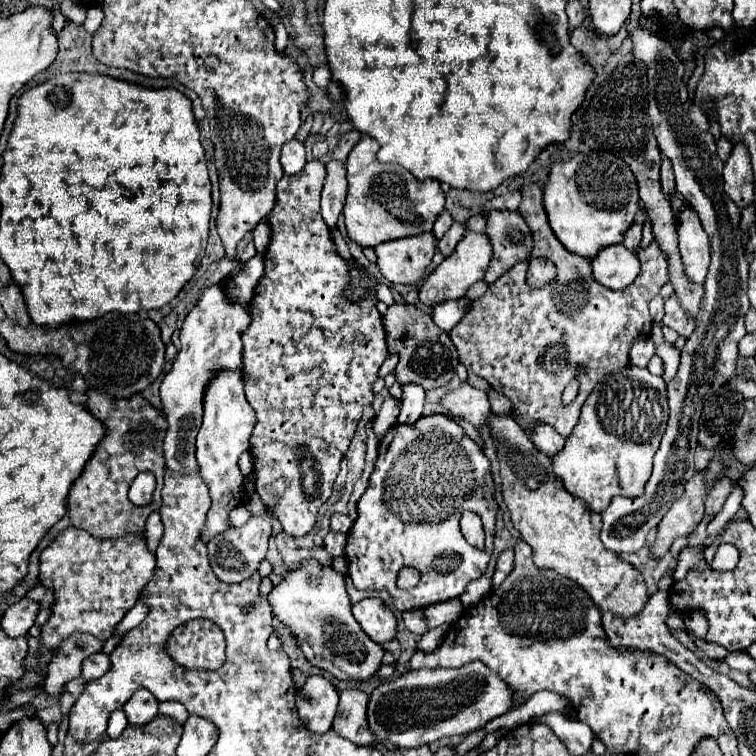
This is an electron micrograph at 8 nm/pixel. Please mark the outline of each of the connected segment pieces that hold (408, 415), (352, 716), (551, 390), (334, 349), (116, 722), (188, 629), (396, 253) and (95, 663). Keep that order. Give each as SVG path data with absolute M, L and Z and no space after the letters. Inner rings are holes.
M404 385L404 401L398 415L400 425L414 425L422 417L424 409L424 389L420 385Z
M360 689L340 691L340 705L338 715L334 719L334 731L340 733L344 739L362 747L384 743L372 735L366 719L366 707L368 695L364 691Z
M536 183L522 187L522 205L518 213L532 229L534 247L530 257L548 257L556 265L554 283L532 289L526 283L528 259L516 263L470 305L450 337L468 373L484 377L492 389L512 401L512 417L516 417L522 429L532 431L538 423L546 423L562 437L570 437L578 423L582 403L596 383L604 375L624 369L632 345L650 337L652 317L648 313L648 303L658 295L660 285L668 281L668 263L660 249L656 249L656 243L644 251L638 249L642 263L640 275L624 291L612 291L594 281L590 259L570 253L556 239L542 205L542 189ZM576 271L578 297L574 289ZM560 317L564 317L564 335L560 335ZM582 365L588 367L586 373L576 375L580 381L580 393L574 403L562 405L562 391L574 377L574 367Z
M308 161L298 175L284 175L280 179L280 185L276 187L276 209L272 209L268 215L272 225L272 241L264 253L266 271L254 289L250 309L252 323L242 337L244 391L258 419L250 439L256 493L262 497L264 505L276 513L284 533L292 537L302 537L314 529L318 509L332 493L332 483L340 471L340 461L354 437L362 409L374 401L370 389L378 379L380 365L388 357L386 333L382 317L376 309L376 301L368 297L368 301L360 301L360 305L348 305L348 301L340 297L344 287L348 287L348 269L356 265L356 261L344 261L336 253L330 229L324 225L320 215L320 191L324 177L324 163ZM280 475L286 479L288 487L282 495L274 495L266 487L280 479Z
M120 709L120 711L114 711L112 717L108 719L108 729L106 729L108 737L112 737L112 739L120 737L120 733L122 733L122 729L124 729L126 725L128 725L128 721L126 721L124 711L122 711L122 709Z
M188 621L168 639L168 653L186 669L220 669L226 659L224 633L212 621Z
M420 233L416 237L404 237L404 241L386 241L384 245L378 245L374 251L378 255L380 273L390 283L404 283L404 285L416 283L424 277L424 269L430 265L436 253L436 237L434 233Z
M96 653L96 655L88 657L88 661L84 661L84 665L82 665L82 677L84 677L86 681L98 679L98 677L102 677L104 673L108 673L110 667L112 667L110 655L106 655L106 653Z

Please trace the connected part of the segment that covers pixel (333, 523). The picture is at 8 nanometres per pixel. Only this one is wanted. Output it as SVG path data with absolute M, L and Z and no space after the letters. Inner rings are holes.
M334 513L332 519L330 519L330 527L332 527L332 531L336 531L336 533L348 533L350 527L352 527L352 519L350 519L348 515Z

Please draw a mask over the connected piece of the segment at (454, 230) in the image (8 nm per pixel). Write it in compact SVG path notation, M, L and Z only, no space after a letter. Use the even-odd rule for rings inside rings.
M452 223L452 227L444 233L444 237L438 241L438 249L444 257L452 255L452 251L456 249L458 241L468 233L468 227L464 223Z

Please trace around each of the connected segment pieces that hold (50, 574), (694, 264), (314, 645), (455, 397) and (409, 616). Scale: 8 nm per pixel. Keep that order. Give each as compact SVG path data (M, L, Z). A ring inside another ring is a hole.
M76 527L62 531L40 557L40 583L56 595L52 605L54 613L42 627L42 653L38 657L40 667L48 667L52 661L52 649L60 645L62 637L72 633L92 633L102 641L110 639L116 625L136 605L140 591L152 579L154 567L156 557L146 547L144 537L100 541Z
M688 203L676 213L676 231L684 269L692 281L702 285L710 265L710 245L696 211Z
M316 559L302 561L298 569L288 571L282 581L272 587L266 599L272 607L272 615L290 629L296 647L304 653L310 665L344 681L366 681L376 675L382 665L384 649L360 629L352 615L344 575L332 565L322 565Z
M462 383L458 389L446 393L440 401L446 409L448 415L464 419L468 423L472 423L474 427L482 427L488 425L486 419L490 415L490 403L484 391L470 387L468 383Z
M416 609L416 611L408 611L402 615L404 617L404 625L410 633L414 635L424 635L428 631L428 625L426 625L426 617L424 617L424 611L422 609Z

